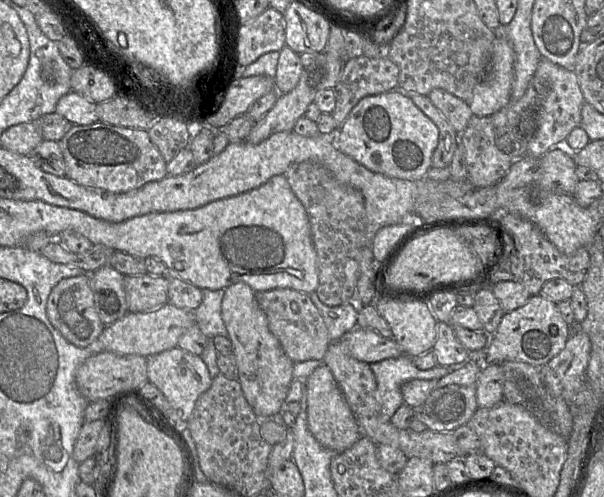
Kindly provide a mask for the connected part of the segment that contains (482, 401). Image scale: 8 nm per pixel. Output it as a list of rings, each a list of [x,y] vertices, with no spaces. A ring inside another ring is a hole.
[[[484,364],[476,380],[478,408],[491,408],[503,401],[504,372],[501,364]]]

